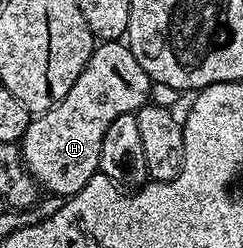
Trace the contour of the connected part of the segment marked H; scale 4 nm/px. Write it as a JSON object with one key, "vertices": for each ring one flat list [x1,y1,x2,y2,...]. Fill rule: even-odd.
{"vertices":[[107,40,98,43,93,49,87,66,75,78,75,86,67,90,64,98,46,112,34,115,27,126,27,134,19,142,21,158,25,161,25,169,33,176,46,193,64,198,75,195,99,170,99,146,103,146,103,134,107,134,107,126,119,118,119,114,128,112,136,114,144,104,150,103,149,75,139,66,135,54,131,54,128,46,121,40]]}

